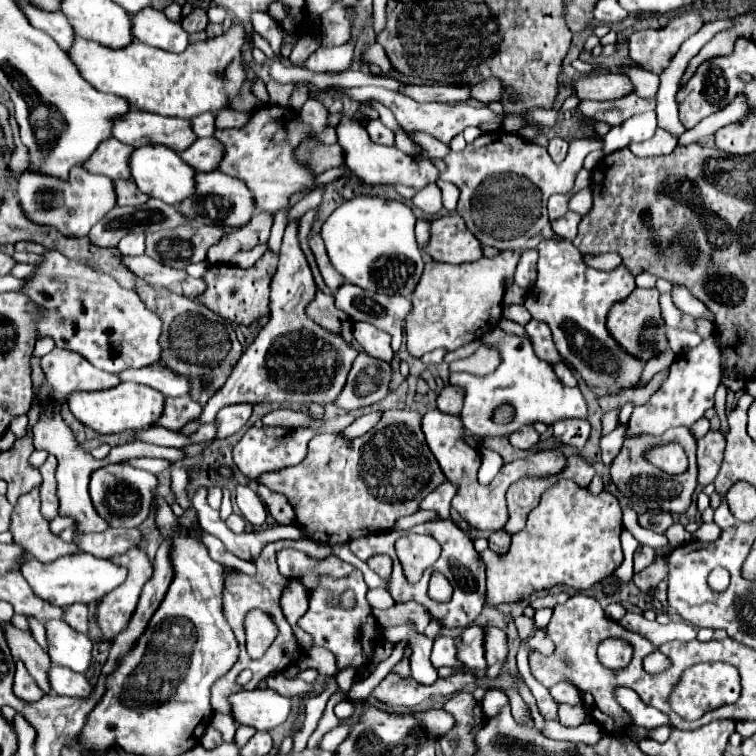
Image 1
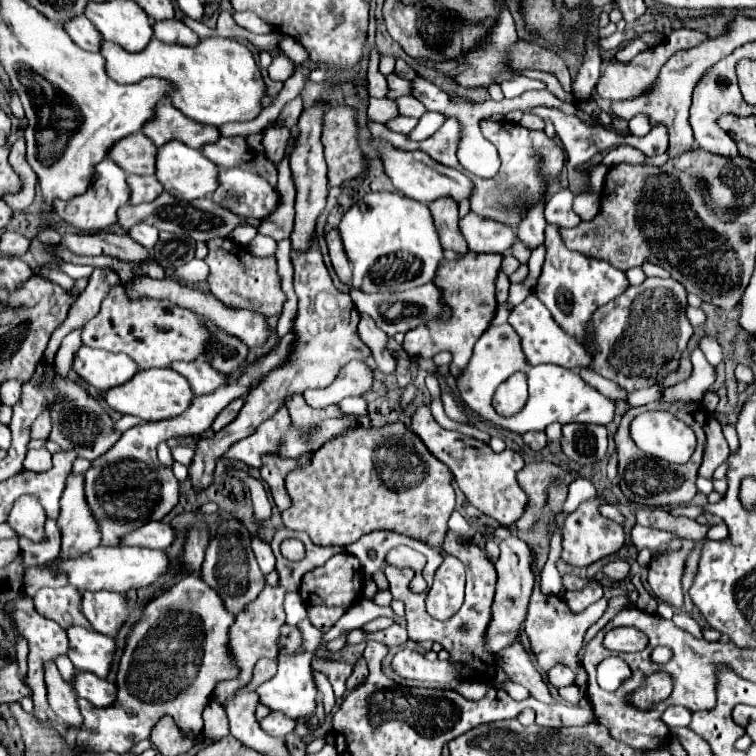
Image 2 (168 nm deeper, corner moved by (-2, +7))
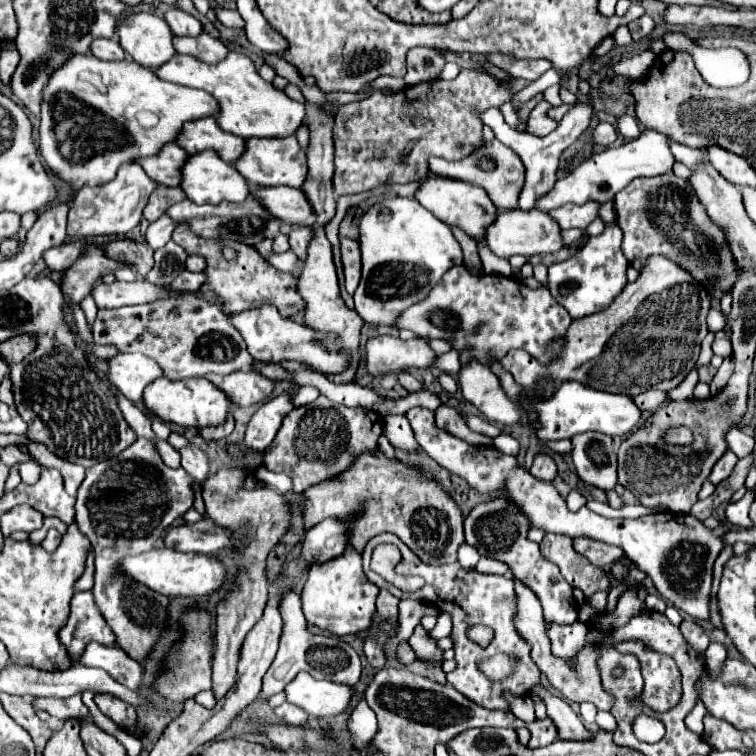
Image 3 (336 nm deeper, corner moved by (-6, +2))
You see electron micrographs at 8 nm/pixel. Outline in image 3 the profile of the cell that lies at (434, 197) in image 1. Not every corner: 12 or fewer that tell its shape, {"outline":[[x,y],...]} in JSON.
{"outline":[[452,229],[464,251],[464,267],[480,275],[482,261],[472,237]]}

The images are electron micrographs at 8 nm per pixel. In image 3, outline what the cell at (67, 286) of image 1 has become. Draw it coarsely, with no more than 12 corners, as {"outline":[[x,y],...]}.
{"outline":[[190,293],[106,309],[94,343],[170,379],[254,365],[218,305]]}

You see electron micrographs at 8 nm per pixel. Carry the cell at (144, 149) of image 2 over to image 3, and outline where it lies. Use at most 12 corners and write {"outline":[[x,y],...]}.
{"outline":[[170,143],[160,155],[138,159],[150,179],[178,187],[190,155]]}

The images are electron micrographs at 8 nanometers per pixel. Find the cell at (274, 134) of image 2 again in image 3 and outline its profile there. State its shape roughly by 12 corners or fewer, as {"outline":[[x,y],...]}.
{"outline":[[296,137],[248,139],[238,171],[258,187],[302,187]]}

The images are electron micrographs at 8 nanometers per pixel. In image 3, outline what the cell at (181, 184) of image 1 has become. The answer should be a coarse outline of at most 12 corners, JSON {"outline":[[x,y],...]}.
{"outline":[[202,151],[182,167],[196,205],[242,203],[250,189],[238,169]]}

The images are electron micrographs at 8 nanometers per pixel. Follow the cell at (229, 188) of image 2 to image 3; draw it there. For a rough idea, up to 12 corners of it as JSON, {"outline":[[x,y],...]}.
{"outline":[[262,187],[258,199],[284,223],[306,225],[314,209],[302,189]]}

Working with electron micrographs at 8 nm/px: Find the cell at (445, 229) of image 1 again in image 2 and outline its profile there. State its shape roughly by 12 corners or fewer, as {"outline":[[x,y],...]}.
{"outline":[[468,212],[458,222],[472,252],[506,252],[512,228]]}

